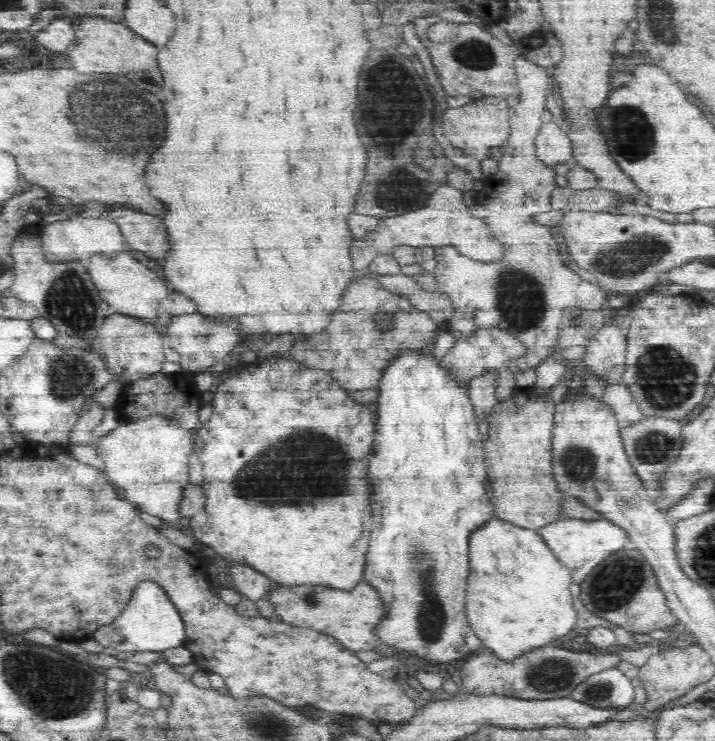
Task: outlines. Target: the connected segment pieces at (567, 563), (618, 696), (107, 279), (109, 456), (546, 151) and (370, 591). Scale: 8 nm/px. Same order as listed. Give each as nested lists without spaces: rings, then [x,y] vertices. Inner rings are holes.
[[[554,518],[538,527],[537,532],[557,559],[570,571],[571,582],[580,583],[606,554],[624,548],[625,532],[612,521],[582,520],[582,518]]]
[[[616,667],[600,670],[586,678],[572,692],[578,702],[597,709],[629,710],[634,704],[634,686]]]
[[[118,252],[116,256],[106,256],[106,254],[94,254],[86,264],[87,271],[90,272],[96,290],[101,297],[109,304],[118,308],[118,314],[126,314],[130,317],[137,317],[142,320],[156,322],[157,313],[162,308],[162,300],[168,296],[166,284],[158,274],[154,274],[148,266],[132,258],[131,252]]]
[[[150,414],[138,420],[124,420],[118,428],[98,438],[94,447],[104,462],[108,480],[124,490],[128,502],[166,523],[179,520],[176,510],[184,487],[189,485],[188,458],[194,453],[193,431],[182,428],[170,417]]]
[[[557,119],[542,122],[535,136],[535,145],[538,158],[551,167],[566,163],[573,158],[571,140]]]
[[[316,582],[296,586],[277,585],[271,587],[265,597],[274,607],[274,614],[282,621],[330,635],[351,651],[373,650],[379,646],[372,628],[382,618],[382,604],[378,592],[366,582],[360,582],[350,590]]]

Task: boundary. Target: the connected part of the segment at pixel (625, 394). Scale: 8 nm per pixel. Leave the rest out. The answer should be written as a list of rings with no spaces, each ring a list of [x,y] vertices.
[[[623,382],[607,384],[601,400],[616,417],[616,422],[620,427],[631,425],[645,417],[640,405],[634,400],[628,386]]]

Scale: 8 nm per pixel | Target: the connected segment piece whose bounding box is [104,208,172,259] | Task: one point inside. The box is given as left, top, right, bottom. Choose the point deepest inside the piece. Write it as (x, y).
(147, 234)

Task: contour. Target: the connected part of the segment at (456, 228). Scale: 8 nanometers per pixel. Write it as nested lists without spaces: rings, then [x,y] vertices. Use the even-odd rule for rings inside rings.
[[[448,182],[432,192],[430,198],[427,198],[426,206],[400,216],[380,218],[372,232],[358,239],[354,238],[349,249],[351,269],[357,274],[367,273],[376,256],[390,254],[390,250],[400,244],[412,248],[451,245],[471,262],[491,262],[503,254],[502,246],[499,246],[498,241],[491,236],[488,225],[468,212],[468,207],[464,203],[464,191],[458,190]]]

